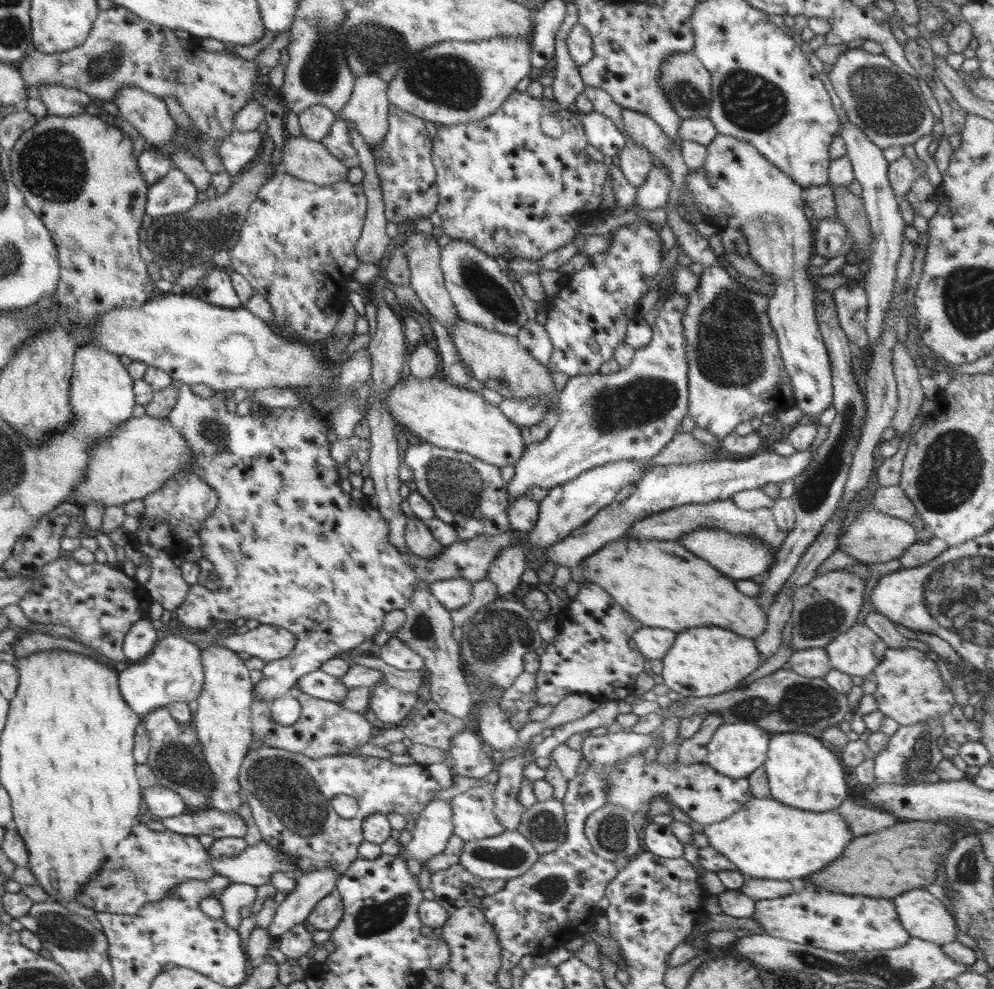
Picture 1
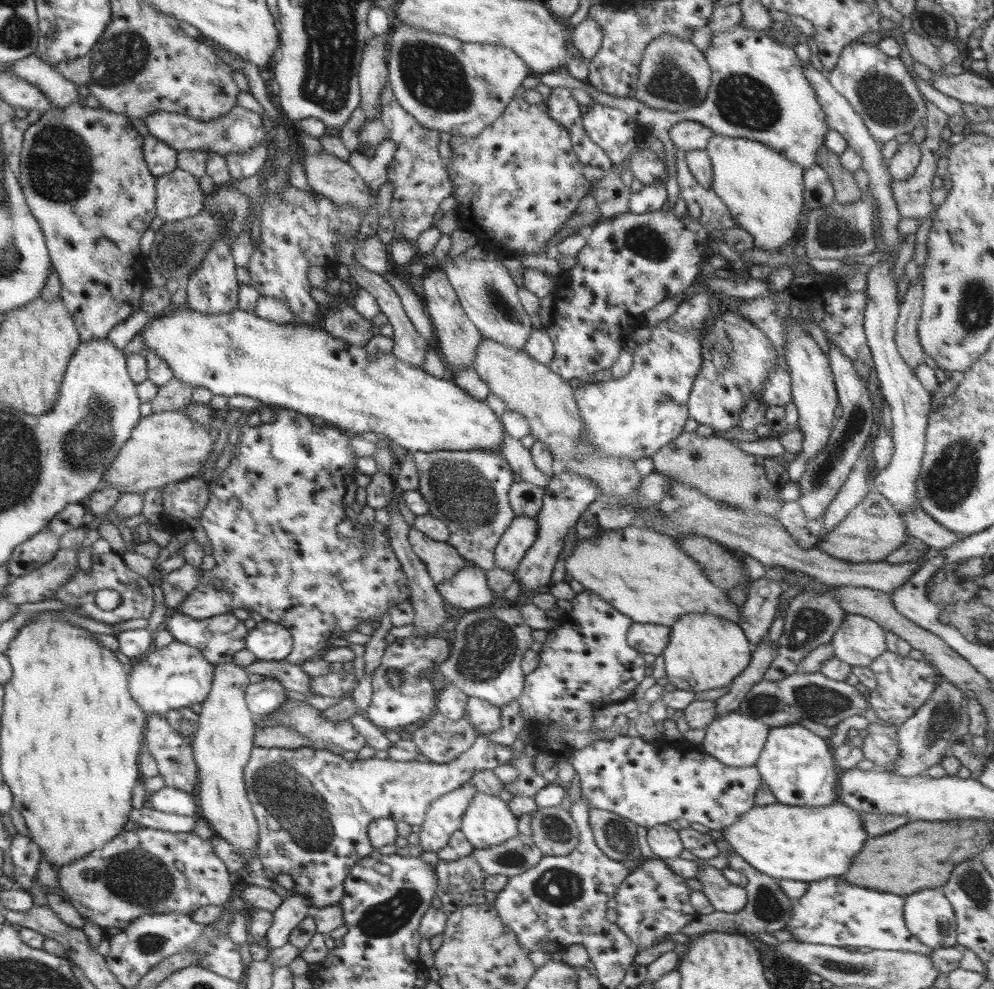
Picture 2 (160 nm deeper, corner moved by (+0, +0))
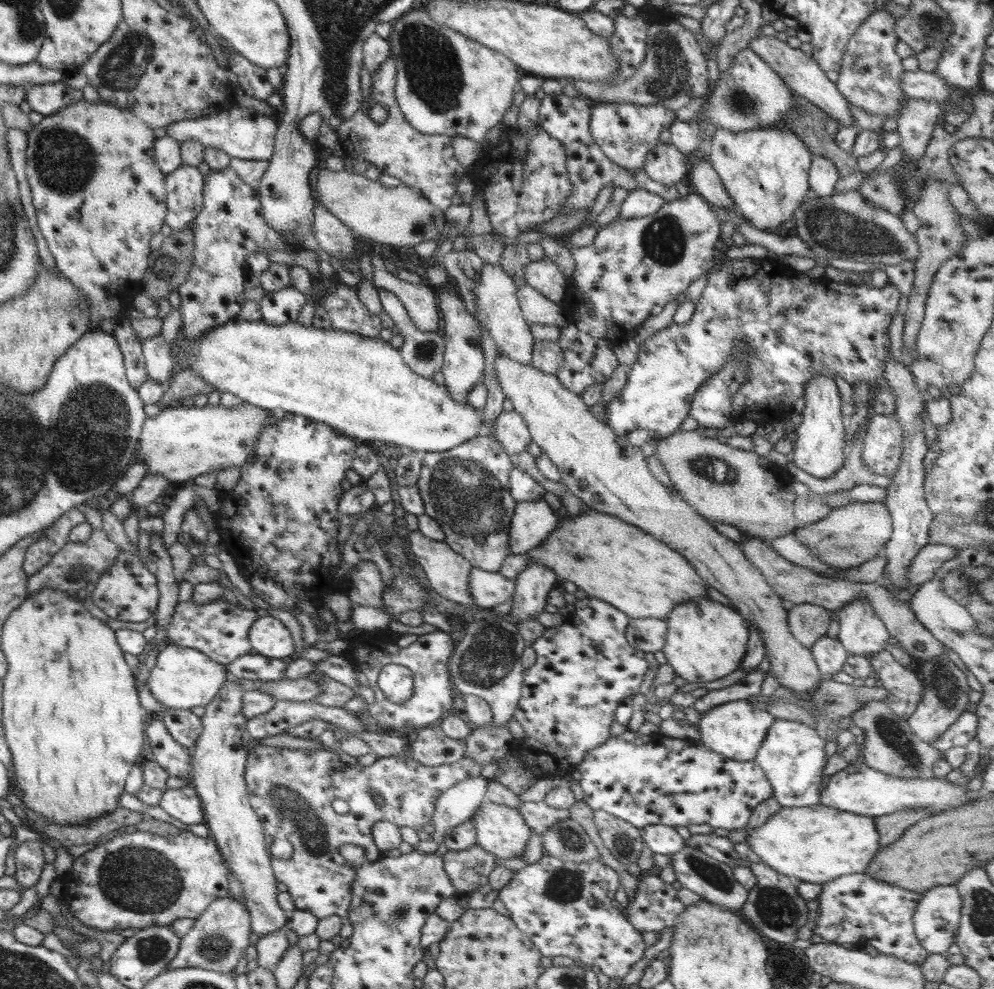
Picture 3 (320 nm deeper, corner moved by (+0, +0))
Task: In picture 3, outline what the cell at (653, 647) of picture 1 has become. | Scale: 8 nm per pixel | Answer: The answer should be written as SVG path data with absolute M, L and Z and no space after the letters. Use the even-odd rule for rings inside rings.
M633 618L626 629L625 638L633 648L652 654L665 646L667 621L659 618Z

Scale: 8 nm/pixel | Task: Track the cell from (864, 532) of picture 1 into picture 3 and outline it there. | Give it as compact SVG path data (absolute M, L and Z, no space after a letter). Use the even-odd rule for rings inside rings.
M852 502L832 509L816 522L796 527L793 533L796 540L807 546L822 562L838 568L849 568L882 554L884 545L892 536L893 522L884 502Z

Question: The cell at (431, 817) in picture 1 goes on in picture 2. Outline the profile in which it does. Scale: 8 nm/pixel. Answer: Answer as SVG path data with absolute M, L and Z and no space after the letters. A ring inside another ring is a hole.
M466 783L430 803L419 833L419 845L423 851L437 853L446 846L452 833L461 830L463 814L474 794L476 788Z

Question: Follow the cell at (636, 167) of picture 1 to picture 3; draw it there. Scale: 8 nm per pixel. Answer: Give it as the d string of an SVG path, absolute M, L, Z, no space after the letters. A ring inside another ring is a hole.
M658 143L646 155L642 171L662 186L675 186L687 179L684 157L672 143Z

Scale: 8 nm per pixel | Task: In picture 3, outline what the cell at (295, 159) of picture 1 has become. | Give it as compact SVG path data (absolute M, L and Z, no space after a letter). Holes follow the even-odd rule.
M326 168L318 173L316 192L326 207L355 236L385 244L394 248L416 247L418 243L445 235L446 222L442 211L432 206L422 194L406 184L386 188L379 181L350 174L346 170L330 171Z

